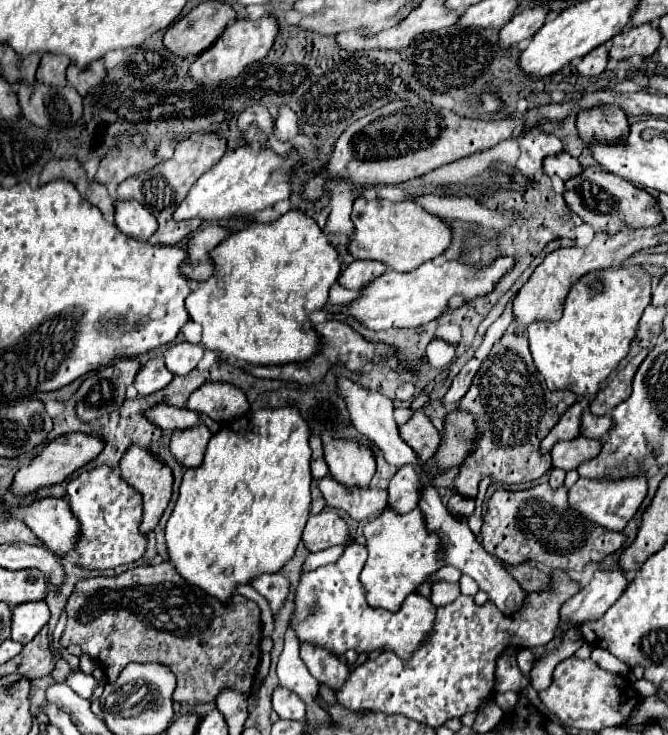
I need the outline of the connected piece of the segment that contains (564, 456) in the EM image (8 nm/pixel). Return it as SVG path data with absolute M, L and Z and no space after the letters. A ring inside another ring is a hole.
M577 436L573 440L557 442L551 450L553 468L561 470L575 470L581 462L597 456L601 452L601 440L593 440L587 436Z

